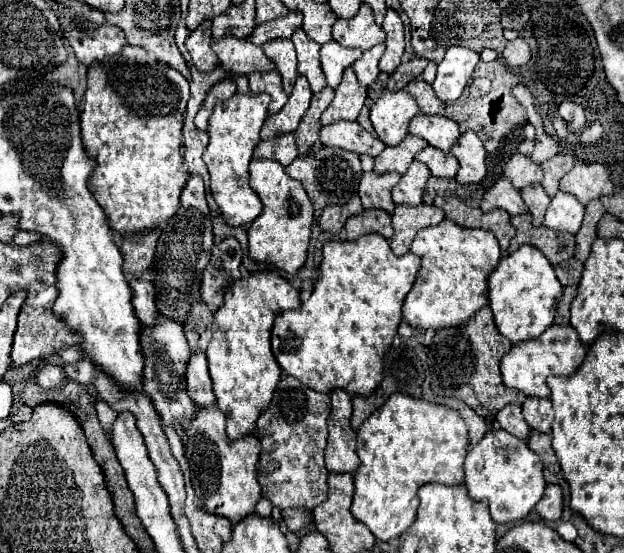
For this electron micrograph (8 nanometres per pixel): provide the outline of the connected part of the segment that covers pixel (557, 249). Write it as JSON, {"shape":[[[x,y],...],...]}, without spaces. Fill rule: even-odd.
{"shape":[[[518,214],[512,216],[512,226],[516,228],[516,236],[510,242],[510,252],[518,250],[522,244],[532,244],[538,250],[544,252],[544,256],[550,260],[550,264],[560,264],[564,260],[570,260],[576,250],[576,236],[570,232],[558,232],[546,226],[532,226],[532,214]]]}

